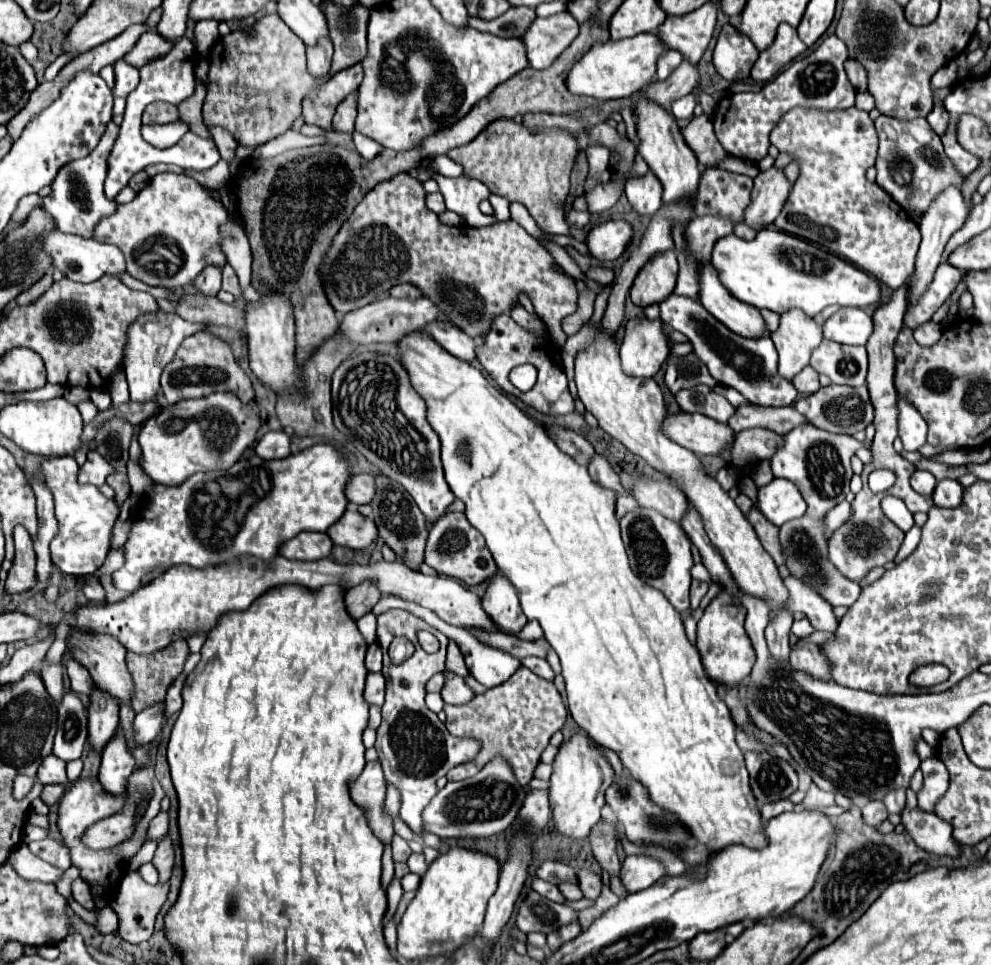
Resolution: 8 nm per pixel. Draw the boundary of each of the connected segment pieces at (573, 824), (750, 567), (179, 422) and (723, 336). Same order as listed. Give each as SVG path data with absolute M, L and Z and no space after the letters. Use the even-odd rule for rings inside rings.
M574 733L558 749L552 763L550 777L550 805L556 829L574 839L584 839L590 829L600 821L600 809L604 807L604 793L614 781L614 769L598 747L592 747L592 739L586 733Z
M598 325L598 331L596 331L596 339L594 343L578 353L576 357L576 387L578 387L578 397L580 401L584 403L586 411L590 411L596 419L598 419L598 425L616 441L620 441L630 453L642 457L652 469L664 473L670 481L674 481L678 485L678 489L682 489L682 493L686 495L686 499L690 501L690 505L698 511L702 523L704 523L704 531L706 535L710 537L712 545L720 549L728 569L732 571L732 577L736 579L736 583L750 595L754 597L764 597L766 603L770 605L772 613L774 611L780 611L784 609L784 601L788 599L788 591L778 575L778 567L774 565L772 557L766 553L766 549L762 549L762 543L758 543L758 537L754 533L754 527L746 521L744 513L736 507L734 499L730 499L730 495L718 485L718 481L714 481L714 477L710 477L706 471L704 471L704 465L700 463L700 459L686 451L684 447L676 445L674 441L670 441L664 433L662 433L662 421L666 419L666 403L664 403L664 397L662 397L662 389L658 387L658 383L654 379L640 379L640 377L628 377L622 367L620 367L620 359L618 359L618 341L616 337L608 337L600 325Z
M212 393L210 397L202 399L186 399L178 401L174 405L168 405L160 409L156 415L152 415L144 427L140 429L138 441L140 441L140 467L144 473L160 485L172 487L180 485L184 479L198 471L210 471L210 469L228 469L238 461L244 453L244 449L256 439L256 431L262 425L262 415L260 409L254 401L242 403L234 393Z
M674 293L660 303L660 319L692 341L694 353L706 363L708 371L720 385L740 391L754 405L786 407L796 401L798 391L794 389L794 385L778 375L778 353L770 337L756 341L742 339L726 329L720 321L716 321L698 301Z

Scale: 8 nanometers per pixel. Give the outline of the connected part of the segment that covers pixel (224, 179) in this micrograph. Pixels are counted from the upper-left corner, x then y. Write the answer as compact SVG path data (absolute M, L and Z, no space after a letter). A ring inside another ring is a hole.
M224 159L218 161L218 165L214 165L212 169L208 171L202 171L202 173L196 173L196 171L186 171L186 175L194 177L202 187L210 187L210 189L220 189L228 183L230 179L230 169L228 169L228 163Z

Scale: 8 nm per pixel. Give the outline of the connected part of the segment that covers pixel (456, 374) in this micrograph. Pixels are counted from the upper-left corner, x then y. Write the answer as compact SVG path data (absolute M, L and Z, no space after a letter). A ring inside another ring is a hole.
M410 331L396 341L396 347L400 353L400 363L412 381L412 387L426 401L428 423L432 425L432 429L440 437L442 465L444 465L446 481L448 481L452 493L464 501L464 505L466 505L464 513L466 513L470 525L482 533L482 537L486 539L486 547L490 549L498 569L518 589L518 597L520 597L520 605L522 605L524 615L528 619L534 619L540 623L540 627L544 629L544 637L548 639L548 643L552 645L552 649L560 657L562 677L566 681L566 693L568 693L568 711L572 713L574 721L580 725L580 729L590 733L590 737L594 737L594 741L598 745L612 749L620 757L624 769L636 781L640 781L646 787L650 801L654 801L658 807L674 813L678 817L678 821L686 827L686 831L698 843L706 845L710 855L726 849L732 843L744 843L746 847L754 847L754 849L766 847L766 835L764 835L764 821L760 815L760 805L758 805L758 801L750 789L750 783L748 783L748 771L744 767L744 753L736 745L736 737L734 737L736 725L732 721L730 709L718 697L716 685L710 679L706 679L704 667L700 663L700 655L698 655L696 647L692 647L690 641L686 639L680 613L670 605L670 601L658 589L646 585L640 577L636 577L632 573L632 569L628 565L628 555L626 555L626 549L624 549L624 543L620 537L618 519L614 513L616 493L610 493L610 489L602 489L602 485L596 485L596 481L592 481L592 477L588 475L588 469L584 465L578 465L564 451L560 451L556 447L556 443L546 435L546 431L542 429L540 423L534 423L500 389L490 385L490 381L482 375L480 369L476 369L470 363L450 355L428 333Z

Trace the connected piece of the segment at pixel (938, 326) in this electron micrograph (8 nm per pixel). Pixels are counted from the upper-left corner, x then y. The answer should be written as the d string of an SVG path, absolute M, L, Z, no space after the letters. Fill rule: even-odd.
M928 321L918 329L914 329L914 339L924 347L934 345L940 339L940 335L942 335L942 323L934 323L934 321Z

